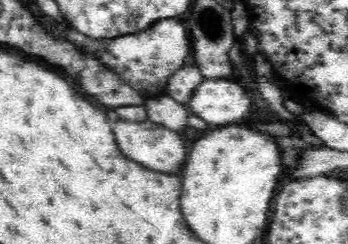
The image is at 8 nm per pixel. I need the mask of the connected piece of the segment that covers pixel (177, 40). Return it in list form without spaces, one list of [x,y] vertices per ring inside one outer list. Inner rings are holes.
[[[164,19],[154,23],[152,27],[134,34],[116,38],[90,38],[81,32],[76,32],[67,26],[67,38],[90,52],[97,52],[98,60],[109,68],[116,76],[139,93],[158,94],[167,88],[167,81],[178,68],[185,65],[186,58],[191,52],[191,38],[188,30],[181,21]]]

